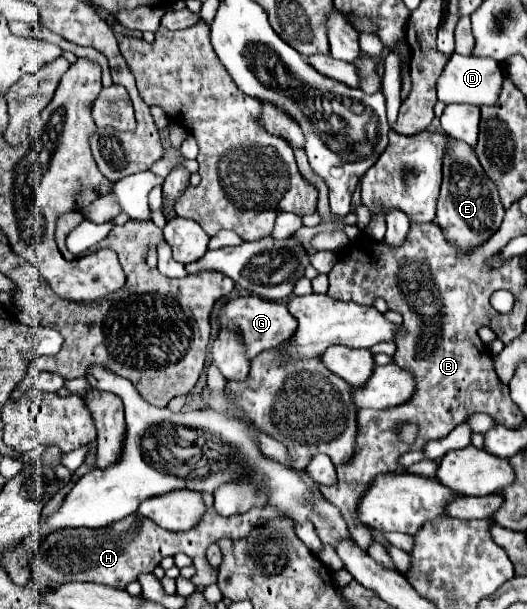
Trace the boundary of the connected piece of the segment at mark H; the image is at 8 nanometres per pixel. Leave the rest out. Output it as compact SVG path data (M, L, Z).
M213 507L207 509L205 519L195 529L189 531L165 531L163 527L155 525L151 519L143 517L141 513L127 515L121 521L111 523L111 527L105 529L87 529L87 527L75 527L75 529L59 529L45 539L39 541L37 551L31 559L31 577L33 581L45 589L53 591L63 583L69 581L91 581L91 583L103 583L117 589L125 589L127 583L137 581L141 573L151 573L163 557L185 553L193 559L193 565L197 569L193 583L207 587L211 583L217 583L217 571L207 563L205 551L211 543L215 543L221 537L245 537L253 527L263 523L265 519L277 519L281 517L275 509L263 507L263 509L249 509L247 513L231 515L231 517L219 517Z

